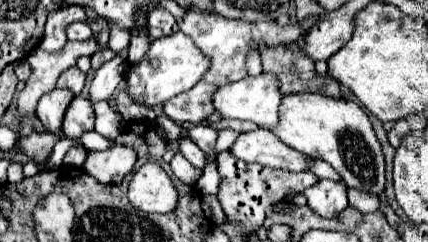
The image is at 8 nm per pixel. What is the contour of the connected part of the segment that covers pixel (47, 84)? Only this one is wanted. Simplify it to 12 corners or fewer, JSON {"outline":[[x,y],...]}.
{"outline":[[95,35],[67,43],[57,55],[35,49],[33,75],[19,93],[19,117],[35,111],[61,71],[97,51]]}

